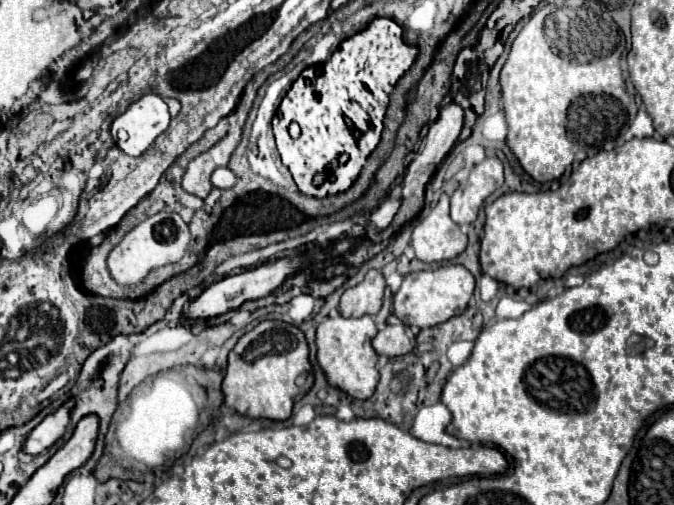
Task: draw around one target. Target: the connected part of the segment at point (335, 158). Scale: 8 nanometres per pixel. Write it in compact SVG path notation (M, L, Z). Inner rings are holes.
M374 18L364 30L342 40L326 62L302 70L282 98L272 122L282 162L300 192L324 198L340 194L354 184L364 162L380 142L388 96L416 56L418 48L404 42L402 26L390 18ZM292 122L298 122L302 128L298 138L288 134ZM320 170L328 174L328 180L316 188L312 186L312 176Z

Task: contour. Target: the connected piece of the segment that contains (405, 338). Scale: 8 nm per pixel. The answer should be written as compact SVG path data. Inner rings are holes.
M394 324L394 326L386 326L384 330L380 330L376 338L372 340L372 346L378 356L396 358L396 356L408 354L416 346L416 342L408 326Z

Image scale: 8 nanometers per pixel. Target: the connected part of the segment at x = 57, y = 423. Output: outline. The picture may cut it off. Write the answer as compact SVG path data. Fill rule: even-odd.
M68 398L28 434L22 452L34 456L34 454L42 454L42 450L50 450L50 446L54 446L66 434L66 426L70 424L72 410L74 410L74 398Z

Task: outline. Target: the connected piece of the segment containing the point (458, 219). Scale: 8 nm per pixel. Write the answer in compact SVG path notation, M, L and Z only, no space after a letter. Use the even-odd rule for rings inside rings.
M492 156L476 164L468 176L468 184L450 196L450 216L456 224L472 224L484 200L504 184L502 162Z

